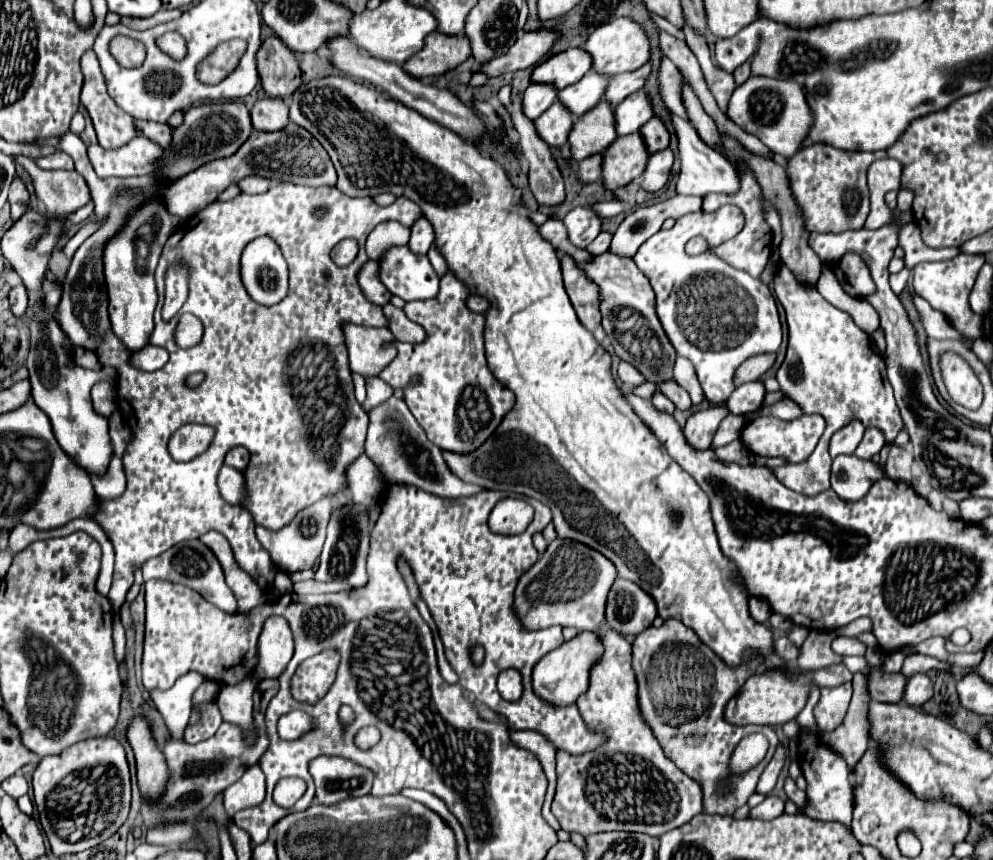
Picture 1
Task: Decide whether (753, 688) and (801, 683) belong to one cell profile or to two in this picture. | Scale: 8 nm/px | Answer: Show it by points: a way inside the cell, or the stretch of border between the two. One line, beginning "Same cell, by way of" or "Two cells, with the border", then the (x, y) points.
Same cell, by way of (752, 684)

